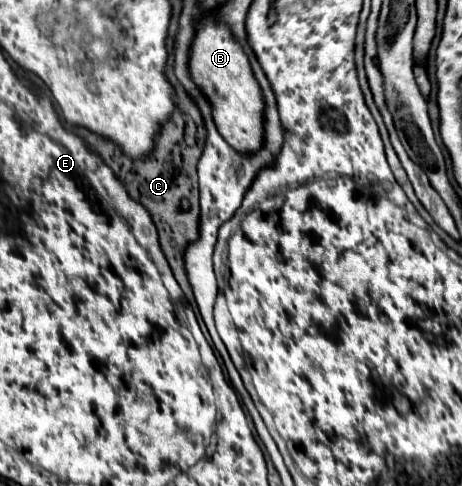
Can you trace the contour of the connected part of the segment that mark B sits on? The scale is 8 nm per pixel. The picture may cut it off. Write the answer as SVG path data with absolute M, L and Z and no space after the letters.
M203 20L191 50L191 74L213 104L215 124L221 136L239 152L255 152L263 142L263 94L251 72L249 60L227 26Z

